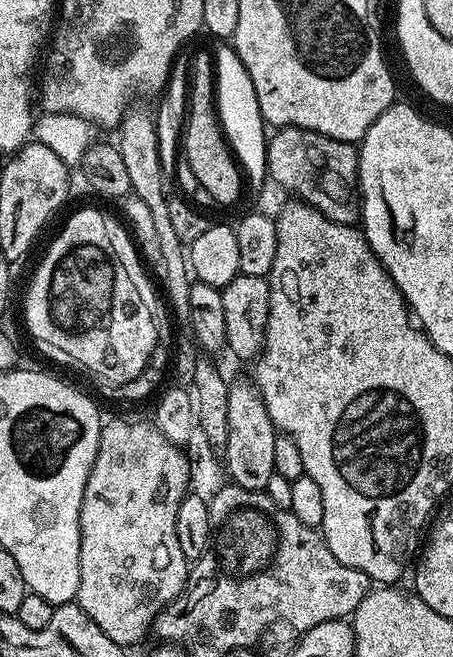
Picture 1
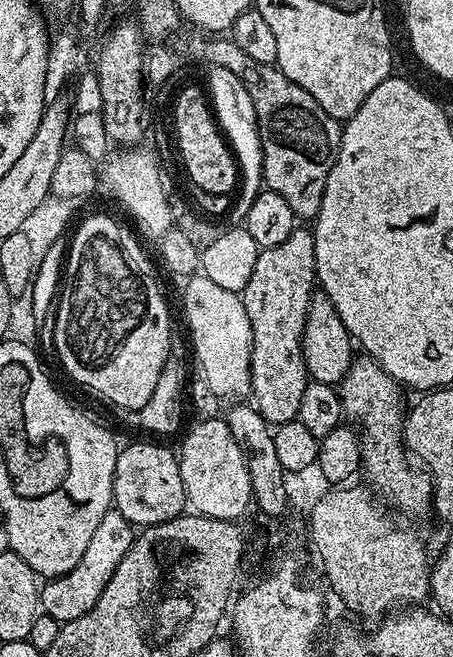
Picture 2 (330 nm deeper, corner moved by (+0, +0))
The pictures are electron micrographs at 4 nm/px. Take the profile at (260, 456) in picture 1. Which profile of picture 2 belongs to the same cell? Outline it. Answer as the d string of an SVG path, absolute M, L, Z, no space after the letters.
M298 226L280 245L261 248L254 274L250 274L242 293L252 327L250 400L270 426L296 419L302 393L310 383L302 354L302 334L308 303L317 284L314 238L307 227Z

